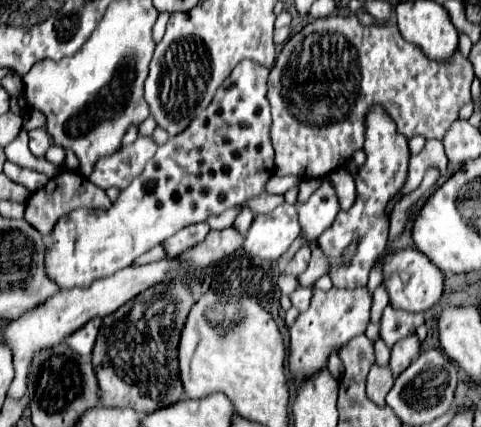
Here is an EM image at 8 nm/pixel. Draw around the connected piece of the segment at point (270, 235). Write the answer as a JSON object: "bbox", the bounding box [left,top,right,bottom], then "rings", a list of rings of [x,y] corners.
{"bbox":[245,203,299,261],"rings":[[[283,203],[269,213],[257,215],[247,231],[245,251],[253,257],[277,261],[299,235],[295,205]]]}

